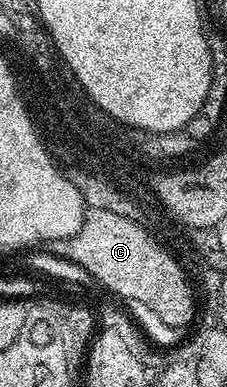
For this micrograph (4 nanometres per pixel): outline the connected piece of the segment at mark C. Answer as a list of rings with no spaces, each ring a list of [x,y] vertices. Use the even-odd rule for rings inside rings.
[[[90,211],[84,214],[84,223],[77,233],[66,239],[54,239],[51,247],[59,257],[80,265],[87,273],[93,273],[94,277],[100,278],[101,282],[110,286],[113,291],[144,301],[149,314],[156,317],[161,326],[169,325],[169,330],[175,331],[183,327],[192,315],[192,299],[180,269],[176,268],[176,264],[173,264],[167,256],[160,253],[160,249],[156,248],[137,226],[129,225],[129,220],[122,215],[109,211]]]

